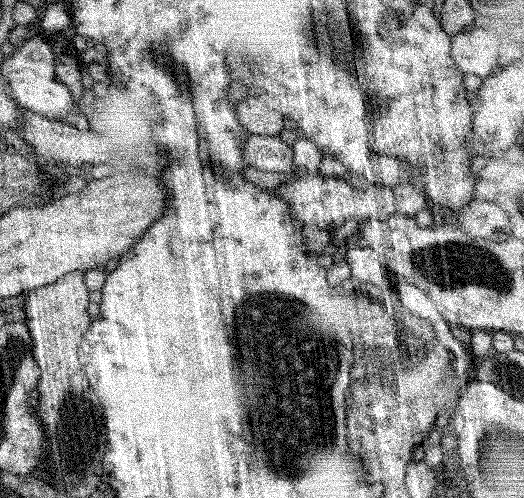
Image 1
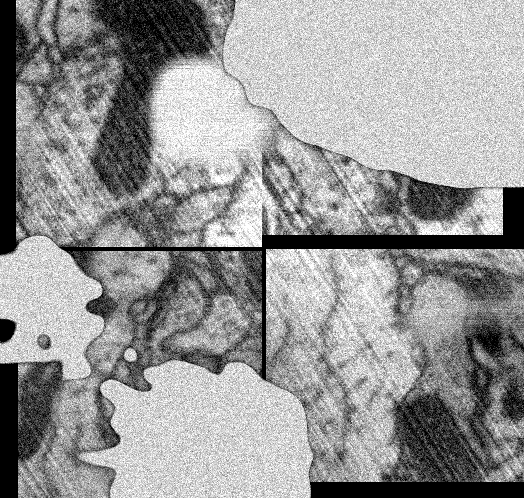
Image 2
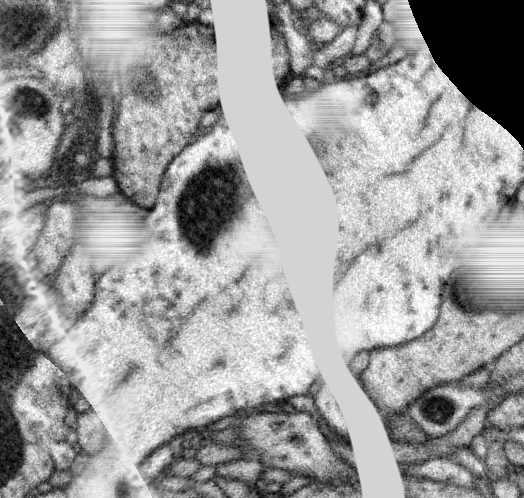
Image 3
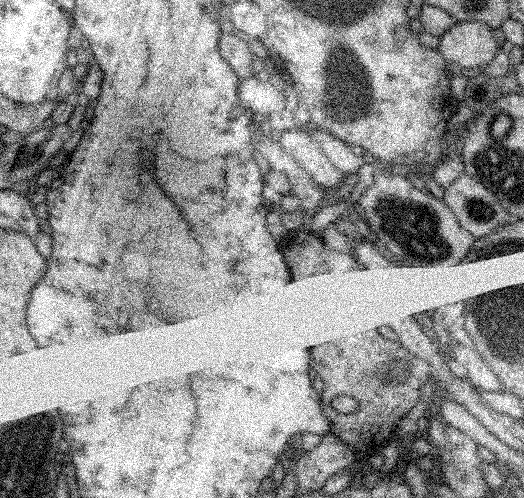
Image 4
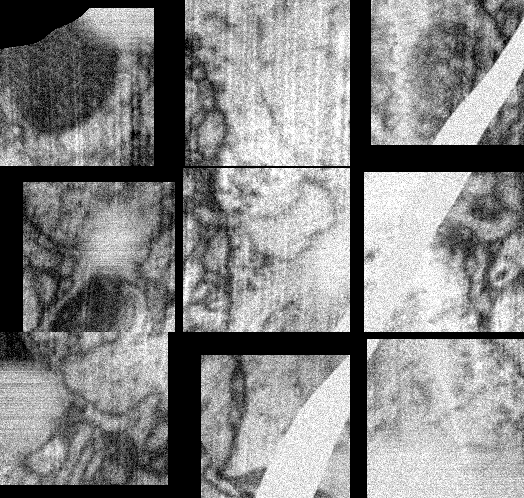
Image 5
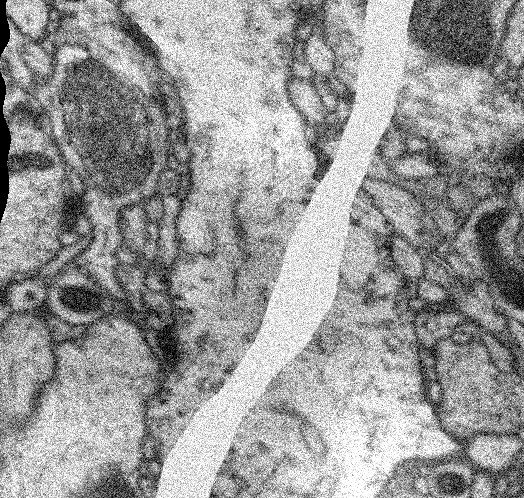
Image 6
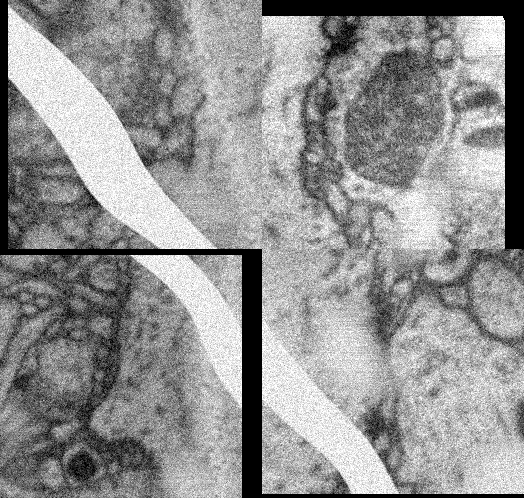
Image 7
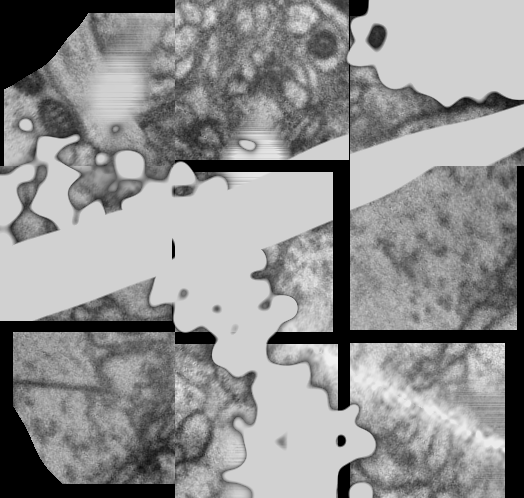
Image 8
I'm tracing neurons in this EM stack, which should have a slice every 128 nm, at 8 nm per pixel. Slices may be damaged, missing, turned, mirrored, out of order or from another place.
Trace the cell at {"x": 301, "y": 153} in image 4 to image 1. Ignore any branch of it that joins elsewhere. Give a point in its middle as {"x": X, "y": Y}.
{"x": 378, "y": 202}

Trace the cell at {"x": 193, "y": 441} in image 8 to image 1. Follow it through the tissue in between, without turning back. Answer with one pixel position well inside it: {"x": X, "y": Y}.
{"x": 259, "y": 120}

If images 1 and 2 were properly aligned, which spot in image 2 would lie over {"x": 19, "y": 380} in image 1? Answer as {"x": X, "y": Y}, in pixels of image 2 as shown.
{"x": 485, "y": 365}

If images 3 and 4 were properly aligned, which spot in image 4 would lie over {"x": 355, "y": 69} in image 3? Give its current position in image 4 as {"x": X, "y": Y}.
{"x": 273, "y": 486}

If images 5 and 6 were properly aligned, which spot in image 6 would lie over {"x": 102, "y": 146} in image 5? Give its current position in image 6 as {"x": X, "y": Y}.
{"x": 425, "y": 97}

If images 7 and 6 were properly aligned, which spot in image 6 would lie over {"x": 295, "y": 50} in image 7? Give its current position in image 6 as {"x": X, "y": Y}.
{"x": 147, "y": 15}

